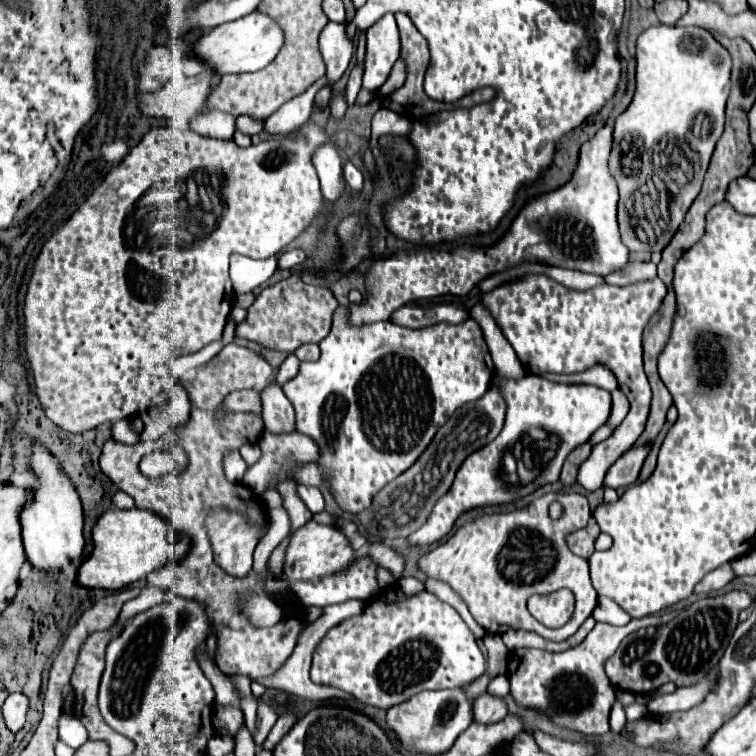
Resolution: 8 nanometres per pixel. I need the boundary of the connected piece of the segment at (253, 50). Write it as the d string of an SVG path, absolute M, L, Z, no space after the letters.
M251 12L249 16L243 16L239 20L221 24L207 34L203 34L195 46L193 52L207 62L217 76L223 74L243 74L243 72L257 72L265 68L281 50L283 44L283 32L277 22L273 22L269 16L261 12Z

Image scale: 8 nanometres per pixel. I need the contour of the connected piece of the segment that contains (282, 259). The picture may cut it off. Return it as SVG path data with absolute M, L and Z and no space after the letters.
M303 250L283 252L283 254L279 254L279 268L281 268L281 270L291 270L293 266L301 264L303 260L305 260L305 252L303 252Z

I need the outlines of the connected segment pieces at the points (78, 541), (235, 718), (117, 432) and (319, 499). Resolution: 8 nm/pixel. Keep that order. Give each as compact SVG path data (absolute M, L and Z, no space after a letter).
M37 442L31 444L29 468L37 480L37 486L31 488L31 500L19 512L21 538L29 562L33 566L39 566L41 570L55 572L69 564L71 560L83 556L85 538L83 538L81 500L59 460L43 444Z
M217 704L213 710L213 726L217 734L235 738L237 730L243 726L243 712L237 706Z
M119 420L113 424L113 432L111 432L111 438L115 442L121 442L121 444L137 444L139 442L139 436L131 430L131 422L129 420Z
M297 484L297 496L303 500L303 504L307 506L307 510L311 514L317 514L323 510L325 502L323 502L323 496L319 492L319 488L315 486L303 486L303 484Z

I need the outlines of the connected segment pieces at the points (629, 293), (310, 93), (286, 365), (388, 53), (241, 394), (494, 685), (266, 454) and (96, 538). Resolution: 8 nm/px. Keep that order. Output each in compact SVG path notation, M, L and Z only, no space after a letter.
M525 274L519 280L501 284L497 288L493 288L491 292L481 294L481 304L495 318L497 326L501 328L503 336L513 346L517 358L521 360L521 364L527 372L531 372L531 374L543 374L543 372L573 374L573 372L583 372L583 370L591 368L593 364L601 364L615 374L615 378L619 382L619 390L629 398L631 410L625 416L625 420L613 430L613 434L607 440L603 440L601 444L597 444L593 448L589 458L579 468L577 482L581 486L585 486L587 490L597 490L597 488L603 486L603 478L605 478L609 466L623 452L633 448L633 444L637 442L637 438L645 430L645 422L647 422L647 416L649 416L649 404L651 404L651 388L649 388L647 376L643 372L641 338L643 338L645 324L659 310L665 294L667 294L667 288L659 278L643 280L643 282L637 282L637 284L631 284L631 286L623 286L623 288L621 286L599 284L597 288L591 288L589 292L573 292L573 290L557 284L555 280L551 280L545 274Z
M321 78L321 80L315 82L315 86L311 86L305 94L289 100L281 110L277 110L273 116L269 116L269 118L265 120L265 124L263 124L263 130L265 130L267 134L271 134L271 136L277 136L277 134L285 136L285 134L297 130L299 126L303 126L303 124L309 120L311 112L313 112L311 106L313 106L315 94L317 94L317 90L321 90L323 86L327 86L327 78Z
M289 354L289 356L283 360L283 364L279 366L279 370L277 370L277 382L279 382L279 384L285 384L285 382L291 380L297 372L299 372L299 358L297 358L295 354Z
M385 14L367 30L367 56L363 72L363 88L377 92L387 80L399 58L399 30L393 14Z
M237 390L231 392L223 406L231 412L249 412L249 414L257 414L261 416L261 396L255 390Z
M499 676L499 678L491 680L487 692L493 694L493 696L507 696L507 692L509 692L509 680L505 676Z
M263 430L261 438L259 438L259 448L261 448L261 458L257 464L253 464L243 478L243 484L253 490L257 496L261 496L265 490L279 486L281 482L291 482L293 480L293 468L295 466L303 466L309 464L313 460L317 460L317 446L307 440L307 436L301 436L297 432L289 432L289 434L271 434L267 430Z
M131 508L131 510L109 510L105 512L93 526L93 552L81 562L81 566L77 568L73 582L81 588L103 588L103 590L121 590L127 588L129 584L145 578L149 572L169 564L169 562L177 562L187 554L189 548L189 540L187 538L177 538L175 542L167 540L167 532L171 530L169 522L165 518L159 518L157 514L149 512L149 510L139 510L139 508Z

